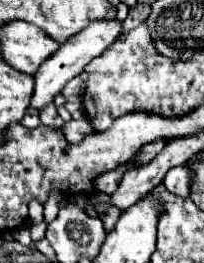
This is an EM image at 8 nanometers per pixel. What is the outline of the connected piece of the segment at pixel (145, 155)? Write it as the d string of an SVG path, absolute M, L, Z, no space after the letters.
M153 142L153 144L147 144L141 152L139 152L139 156L137 156L137 162L133 164L133 166L137 166L137 164L143 164L143 162L149 162L149 160L153 160L163 148L165 148L165 144L167 142Z

